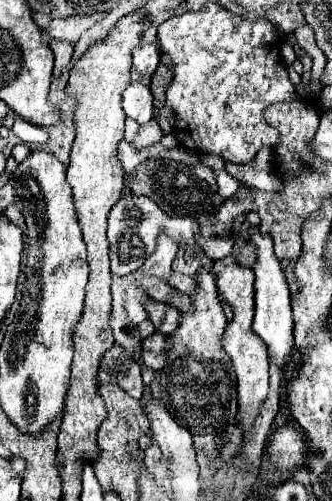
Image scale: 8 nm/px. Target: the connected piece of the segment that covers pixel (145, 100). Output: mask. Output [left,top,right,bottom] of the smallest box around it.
[123,79,153,125]

